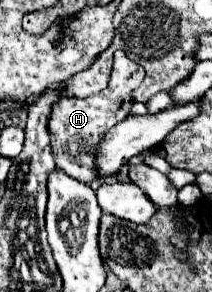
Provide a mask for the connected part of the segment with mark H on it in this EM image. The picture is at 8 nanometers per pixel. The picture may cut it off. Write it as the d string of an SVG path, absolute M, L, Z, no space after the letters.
M116 51L110 85L104 91L90 95L86 99L60 97L54 103L52 115L48 121L48 129L50 129L50 145L52 145L56 169L68 173L70 177L74 177L82 183L88 183L94 189L98 185L102 185L100 173L96 173L96 169L92 169L92 145L96 145L96 141L100 141L100 137L104 137L104 133L110 127L114 127L116 123L120 123L128 117L128 111L134 105L132 93L136 87L140 87L140 83L144 81L144 75L146 73L144 73L142 65L134 63L124 51Z

